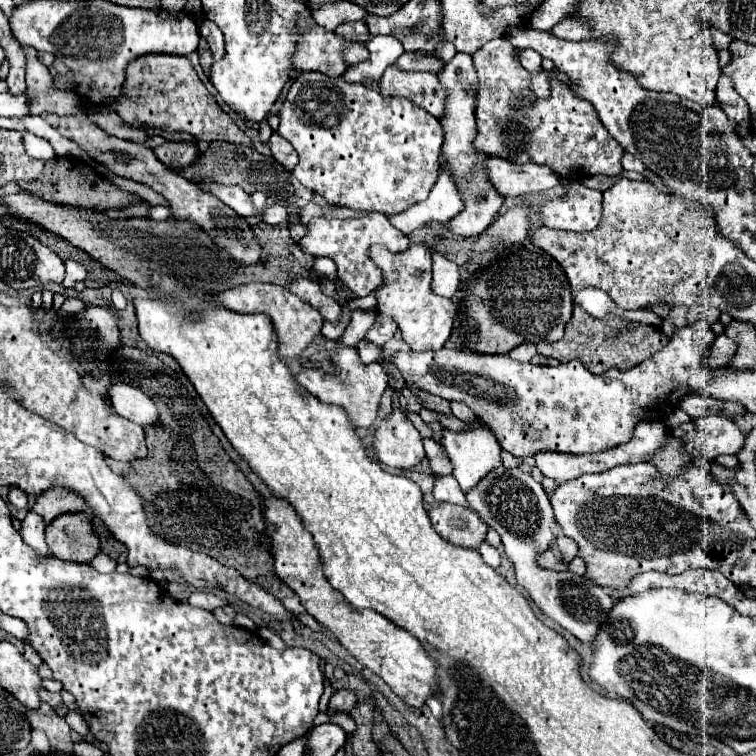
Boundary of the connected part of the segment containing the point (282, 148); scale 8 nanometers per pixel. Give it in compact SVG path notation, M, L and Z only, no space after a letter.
M272 133L270 141L268 141L268 147L270 147L272 157L274 157L280 165L284 165L286 171L292 171L292 169L294 169L294 165L298 163L298 153L294 151L294 147L292 147L284 137L280 137L278 133Z

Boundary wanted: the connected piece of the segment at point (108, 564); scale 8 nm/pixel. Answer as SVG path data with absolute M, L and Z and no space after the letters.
M98 553L94 559L92 559L92 567L96 571L102 571L102 573L110 573L116 569L116 561L110 559L106 553Z

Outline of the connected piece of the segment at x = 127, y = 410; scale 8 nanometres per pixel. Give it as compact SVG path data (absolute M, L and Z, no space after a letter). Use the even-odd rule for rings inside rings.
M116 383L108 393L108 401L118 415L130 419L138 425L156 425L158 423L158 409L150 397L146 397L140 389Z

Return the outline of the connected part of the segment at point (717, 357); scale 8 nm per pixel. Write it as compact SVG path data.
M718 335L716 341L712 341L710 349L706 351L706 365L712 365L712 369L720 369L730 361L734 353L736 353L736 343L726 335Z

